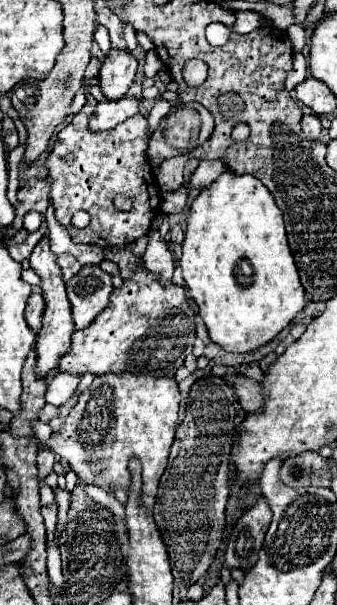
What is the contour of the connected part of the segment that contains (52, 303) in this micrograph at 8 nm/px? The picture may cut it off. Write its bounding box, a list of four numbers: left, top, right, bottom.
[29,235,75,377]

